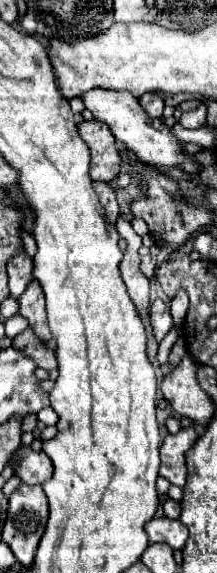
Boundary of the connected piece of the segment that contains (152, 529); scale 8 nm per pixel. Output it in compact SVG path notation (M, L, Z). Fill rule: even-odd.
M152 518L146 524L146 534L150 544L164 542L174 550L180 550L188 538L188 528L180 520L170 518Z

